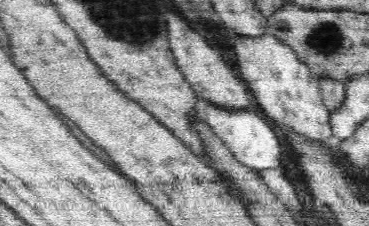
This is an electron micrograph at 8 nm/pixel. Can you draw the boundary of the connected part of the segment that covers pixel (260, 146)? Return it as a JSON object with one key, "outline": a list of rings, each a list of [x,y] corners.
{"outline":[[[210,102],[204,112],[206,112],[206,124],[222,139],[236,160],[257,171],[280,168],[280,154],[282,154],[280,140],[264,118],[260,118],[258,114],[248,109],[222,109]]]}

